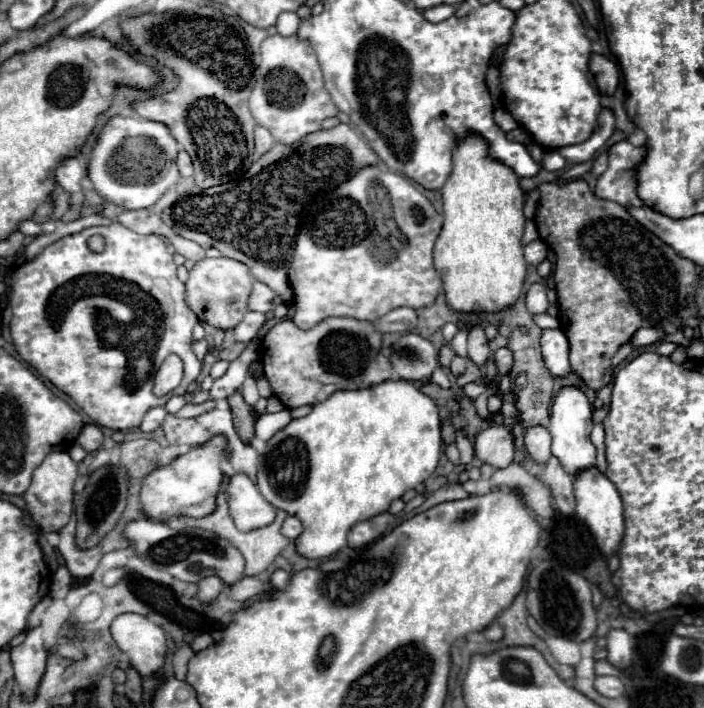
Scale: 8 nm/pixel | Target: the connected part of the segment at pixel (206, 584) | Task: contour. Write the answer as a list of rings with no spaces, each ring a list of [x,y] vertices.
[[[206,576],[204,580],[198,582],[198,598],[202,602],[212,602],[218,596],[218,592],[222,590],[222,586],[224,584],[218,576]]]

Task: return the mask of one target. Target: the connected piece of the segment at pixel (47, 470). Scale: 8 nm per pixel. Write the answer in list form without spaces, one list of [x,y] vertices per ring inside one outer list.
[[[64,450],[48,454],[44,458],[44,462],[34,470],[32,484],[24,492],[24,500],[26,500],[26,510],[28,510],[30,518],[34,520],[34,524],[42,532],[58,532],[70,520],[72,500],[74,500],[74,490],[72,488],[74,488],[76,476],[78,476],[78,466],[70,458],[70,454],[64,452]]]

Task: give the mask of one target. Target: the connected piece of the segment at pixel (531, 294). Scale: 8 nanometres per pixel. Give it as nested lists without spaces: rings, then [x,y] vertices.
[[[536,282],[526,292],[526,308],[530,314],[546,314],[550,308],[550,302],[546,298],[546,286]]]

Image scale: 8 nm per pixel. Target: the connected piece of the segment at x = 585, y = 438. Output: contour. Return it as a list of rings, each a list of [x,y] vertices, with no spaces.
[[[562,386],[554,398],[552,414],[550,414],[550,434],[552,434],[552,454],[562,460],[566,472],[576,474],[582,468],[590,468],[596,462],[596,448],[590,442],[592,432],[592,410],[594,406],[578,386]]]

